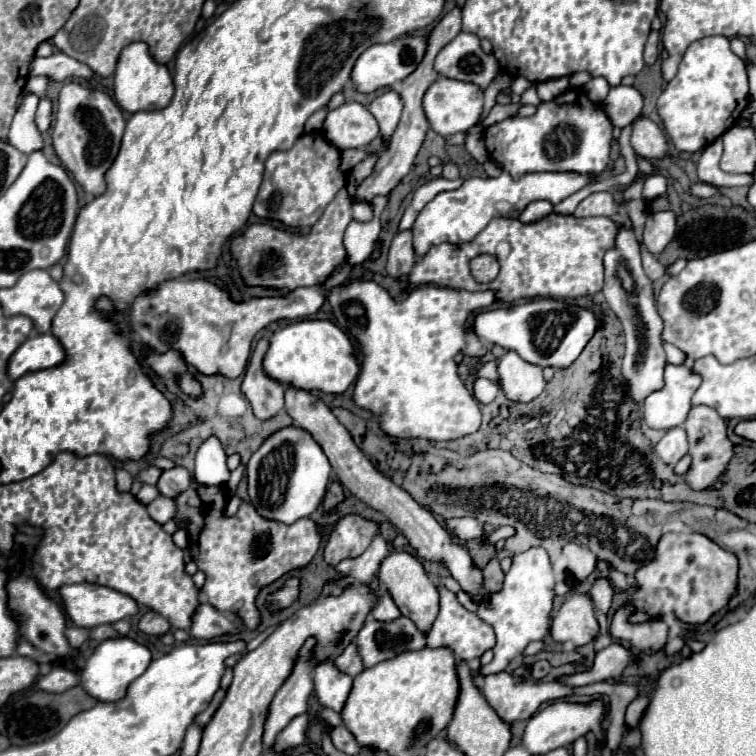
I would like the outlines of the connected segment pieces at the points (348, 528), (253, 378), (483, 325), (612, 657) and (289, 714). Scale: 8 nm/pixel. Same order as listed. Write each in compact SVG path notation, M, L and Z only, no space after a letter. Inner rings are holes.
M343 516L339 524L335 526L333 534L330 534L324 557L331 566L337 566L345 558L357 558L361 556L375 534L379 532L375 522L369 522L361 516Z
M267 340L257 342L257 346L249 358L249 366L247 366L243 384L241 384L241 390L249 398L253 414L259 420L273 418L285 406L285 400L283 400L285 386L267 378L263 372L263 366L261 366L267 348L269 348Z
M539 298L517 306L481 312L475 316L473 328L483 342L515 350L523 360L535 366L569 368L595 334L595 328L599 328L599 318L591 310L575 304L553 298Z
M611 644L603 650L599 650L595 654L593 664L583 670L583 672L575 672L569 676L559 676L557 682L563 686L571 686L571 688L579 688L579 686L587 686L593 682L603 682L609 678L619 678L619 674L627 668L627 664L633 660L633 650L623 648L621 644Z
M307 640L305 646L299 652L299 660L293 668L293 674L287 678L287 682L281 686L281 690L275 694L271 702L271 712L265 722L265 734L263 744L265 748L271 748L275 742L275 736L299 714L307 710L307 700L313 690L313 672L311 672L311 650L315 646L315 640Z

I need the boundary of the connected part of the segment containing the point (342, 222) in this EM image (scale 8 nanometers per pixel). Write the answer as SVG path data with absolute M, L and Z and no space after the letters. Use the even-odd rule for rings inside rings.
M341 188L333 202L325 208L323 216L311 226L307 234L281 230L269 224L251 224L231 240L231 256L237 262L239 274L245 286L261 286L271 290L295 290L301 286L323 284L331 272L347 262L347 250L343 246L343 234L351 220L369 222L373 208L367 202L359 202L349 196L347 188Z

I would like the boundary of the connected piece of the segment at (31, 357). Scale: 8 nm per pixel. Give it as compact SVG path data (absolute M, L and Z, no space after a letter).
M33 334L29 336L11 356L9 360L9 378L17 380L23 374L55 368L65 362L65 348L61 342L51 334Z

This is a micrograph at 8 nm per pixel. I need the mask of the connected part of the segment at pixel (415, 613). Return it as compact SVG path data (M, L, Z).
M391 552L381 560L377 578L381 582L381 590L385 590L395 600L401 614L411 618L423 632L429 632L439 612L439 590L433 580L425 574L421 560L409 552Z

